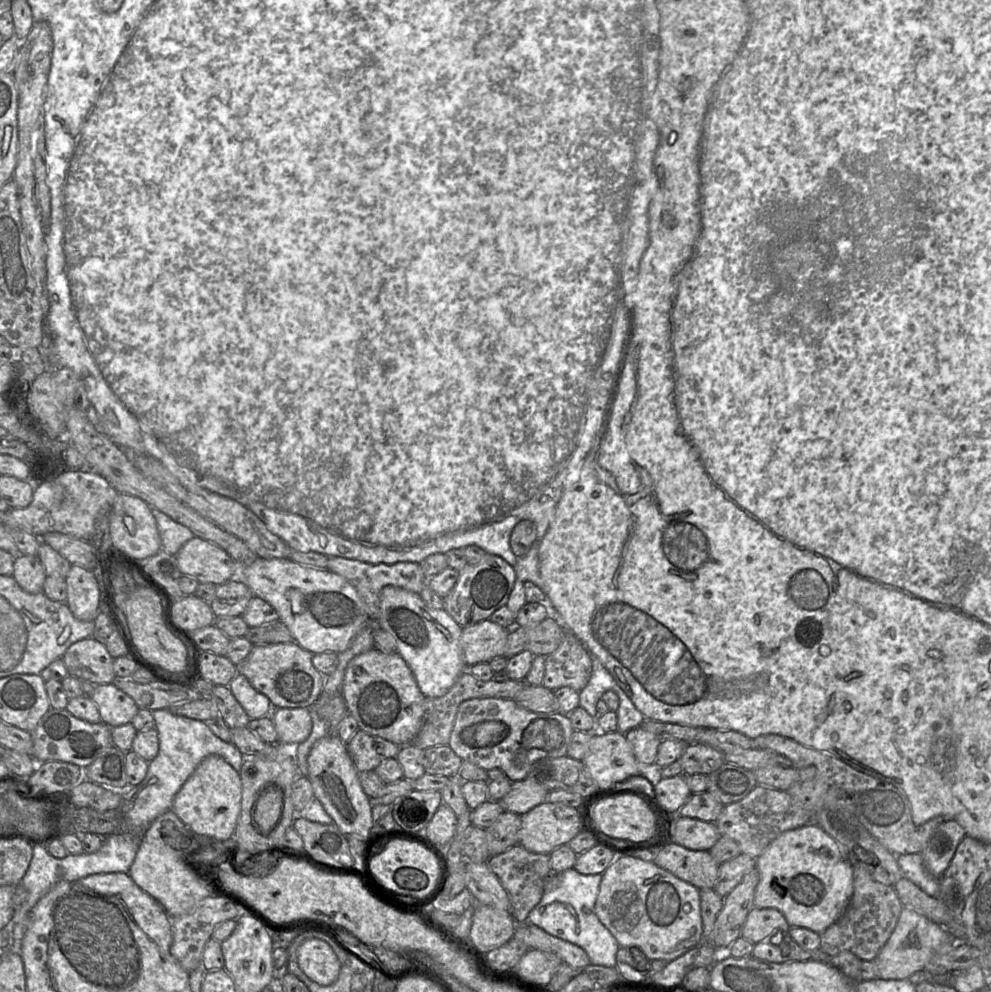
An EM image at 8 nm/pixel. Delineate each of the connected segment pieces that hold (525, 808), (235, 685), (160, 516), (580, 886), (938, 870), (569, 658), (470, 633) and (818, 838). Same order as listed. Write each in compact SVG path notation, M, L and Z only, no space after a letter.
M526 777L524 780L512 782L509 791L498 802L504 811L523 815L546 802L548 792L539 783Z
M238 673L228 687L250 719L271 713L273 707L268 697L257 691L243 674Z
M152 508L152 514L157 522L162 549L168 554L175 556L187 541L195 537L188 527L174 521L160 510Z
M574 868L562 873L552 872L546 881L541 901L529 914L528 923L581 947L588 954L591 964L616 967L620 945L595 913L601 881L602 874L583 875Z
M943 821L920 853L925 869L932 876L940 878L949 867L958 845L965 836L966 832L958 822Z
M563 626L563 638L558 648L545 656L542 685L552 691L571 687L580 692L592 672L591 655L580 640Z
M490 619L462 628L461 646L467 667L505 655L509 629Z
M813 822L776 837L756 858L756 868L760 879L755 888L754 907L776 908L784 915L790 927L805 927L822 933L839 919L853 894L852 864L835 839Z

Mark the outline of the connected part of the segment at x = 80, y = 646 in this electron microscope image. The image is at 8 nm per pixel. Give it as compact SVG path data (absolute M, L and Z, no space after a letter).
M92 637L73 643L62 660L69 675L95 684L110 684L116 678L114 659L106 647Z

